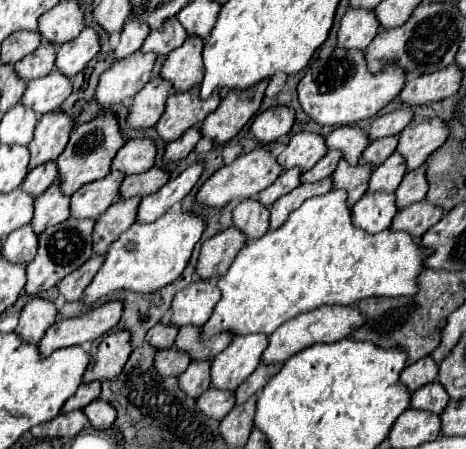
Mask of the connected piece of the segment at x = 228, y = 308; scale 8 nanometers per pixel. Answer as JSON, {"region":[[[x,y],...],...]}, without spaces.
{"region":[[[333,189],[327,195],[307,199],[279,229],[269,231],[265,237],[247,241],[229,271],[217,281],[217,287],[221,289],[221,301],[215,305],[213,315],[203,325],[203,337],[213,337],[221,331],[231,331],[235,335],[271,335],[287,319],[321,305],[353,305],[373,295],[413,295],[419,291],[417,277],[423,271],[425,259],[429,255],[431,251],[423,249],[419,239],[407,231],[383,229],[381,233],[371,235],[355,227],[351,221],[351,209],[347,205],[347,193],[343,189]]]}

